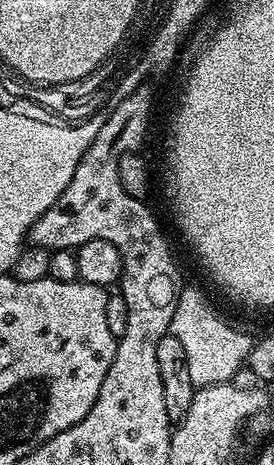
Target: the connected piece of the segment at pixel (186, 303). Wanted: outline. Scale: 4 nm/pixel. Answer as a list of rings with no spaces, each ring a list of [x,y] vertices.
[[[181,287],[180,297],[174,306],[174,318],[170,333],[178,338],[179,344],[186,350],[186,363],[189,367],[190,380],[195,389],[206,386],[218,386],[235,381],[240,367],[248,363],[248,356],[254,345],[253,337],[247,336],[243,327],[236,332],[225,328],[220,320],[213,316],[203,287]]]

